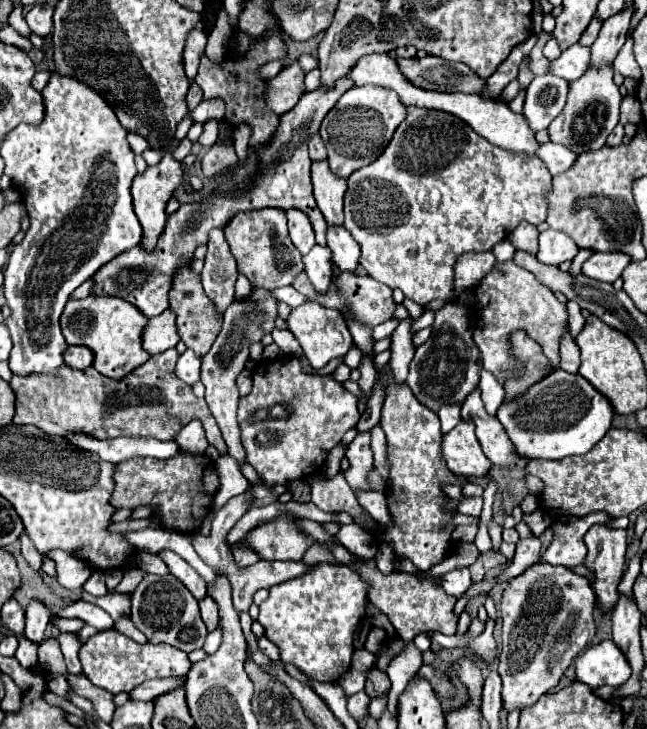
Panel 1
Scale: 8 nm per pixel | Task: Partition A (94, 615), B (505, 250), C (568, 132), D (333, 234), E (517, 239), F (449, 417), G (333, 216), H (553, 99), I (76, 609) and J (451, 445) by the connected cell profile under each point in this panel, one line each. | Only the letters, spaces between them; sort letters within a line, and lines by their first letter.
A I
B
C
D
E
F
G
H
J

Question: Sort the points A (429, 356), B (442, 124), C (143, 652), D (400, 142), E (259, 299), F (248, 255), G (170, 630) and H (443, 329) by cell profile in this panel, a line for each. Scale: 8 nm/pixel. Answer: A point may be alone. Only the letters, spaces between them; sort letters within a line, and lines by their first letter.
A H
B D
C
E
F
G

